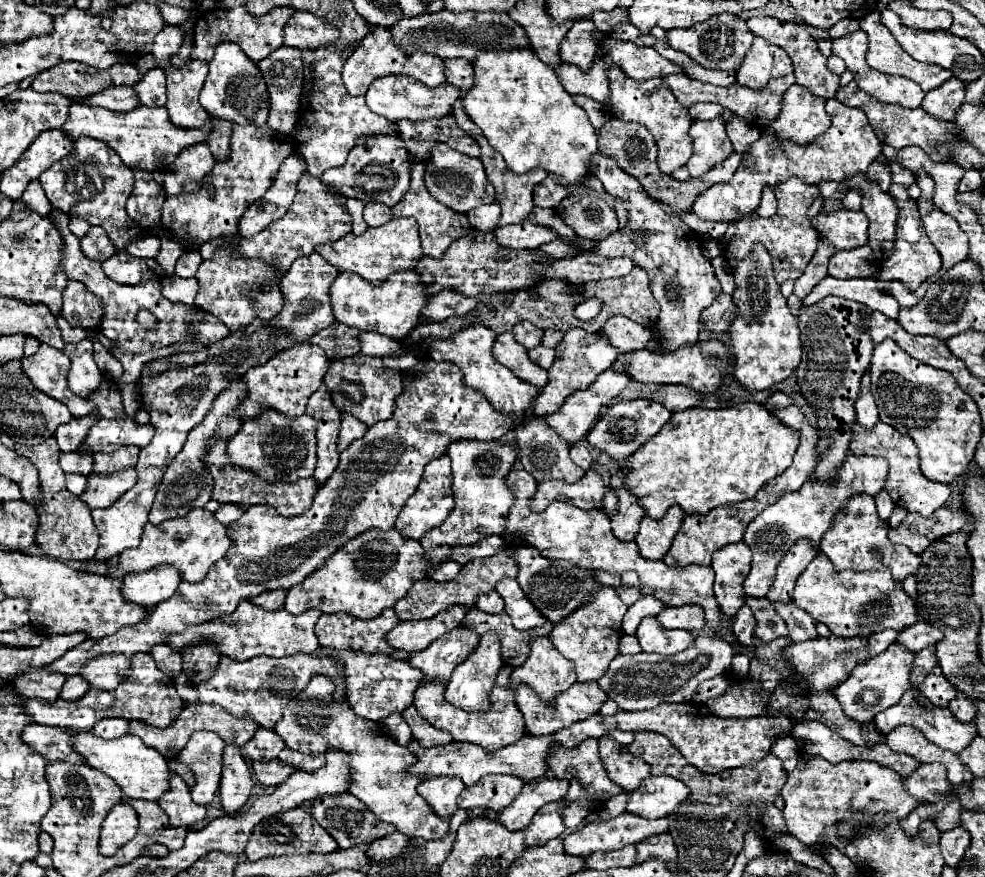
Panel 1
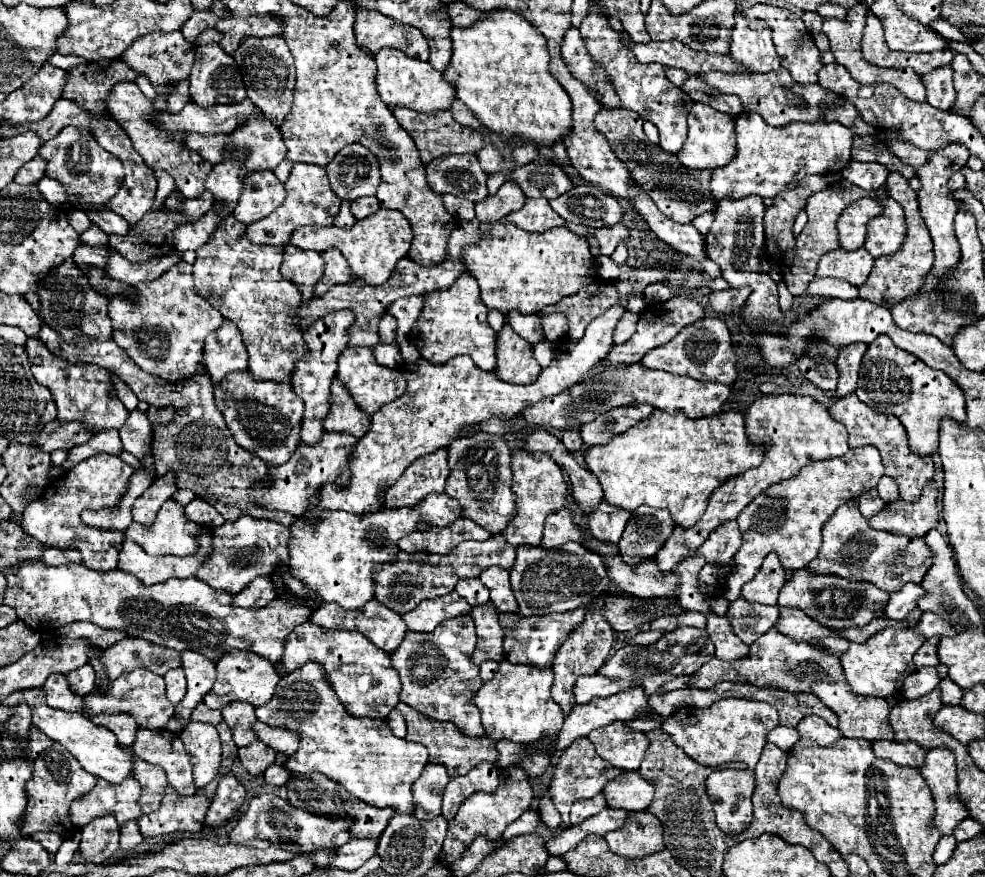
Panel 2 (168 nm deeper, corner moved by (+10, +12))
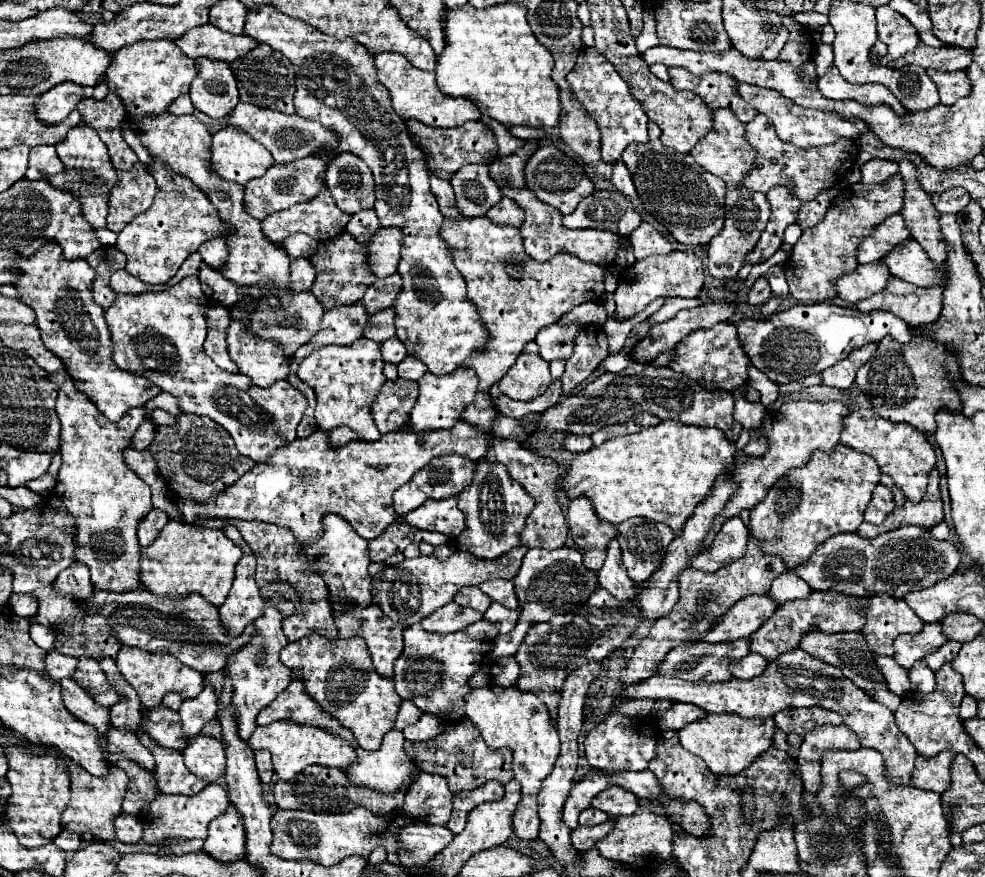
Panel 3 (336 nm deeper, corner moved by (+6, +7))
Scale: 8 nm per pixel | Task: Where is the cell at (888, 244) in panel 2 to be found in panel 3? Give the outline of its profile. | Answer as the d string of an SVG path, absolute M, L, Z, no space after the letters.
M905 241L891 251L883 263L889 267L891 275L913 283L917 287L931 287L931 283L943 283L947 281L947 267L935 267L931 259L927 259L927 253L919 247L917 241Z

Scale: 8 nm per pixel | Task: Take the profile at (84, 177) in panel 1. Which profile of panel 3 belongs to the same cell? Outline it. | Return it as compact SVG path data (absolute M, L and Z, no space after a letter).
M79 123L79 127L73 127L55 147L67 171L91 171L103 179L109 189L117 185L117 173L111 165L107 147L91 125Z

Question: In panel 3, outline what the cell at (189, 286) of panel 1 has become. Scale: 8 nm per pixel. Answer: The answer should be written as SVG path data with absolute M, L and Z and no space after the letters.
M185 277L183 281L161 293L117 295L113 305L105 311L105 319L115 349L115 363L125 371L143 375L145 379L155 383L161 391L175 395L185 413L205 415L215 423L219 423L223 429L229 431L241 455L251 457L255 463L265 461L279 447L295 441L295 429L303 417L303 411L307 409L307 399L301 395L301 391L291 387L289 381L279 381L267 389L259 389L257 385L249 383L247 375L227 373L215 367L215 363L203 351L203 341L207 335L207 321L205 321L205 313L209 309L207 301L209 299L201 291L201 283L197 277Z

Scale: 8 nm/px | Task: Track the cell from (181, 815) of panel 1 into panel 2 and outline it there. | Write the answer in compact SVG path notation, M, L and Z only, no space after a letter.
M137 758L135 760L135 778L139 780L139 784L143 788L141 798L139 798L141 810L145 814L159 810L163 794L169 786L169 782L165 778L165 772L159 766L151 766L149 762L143 762L143 760Z

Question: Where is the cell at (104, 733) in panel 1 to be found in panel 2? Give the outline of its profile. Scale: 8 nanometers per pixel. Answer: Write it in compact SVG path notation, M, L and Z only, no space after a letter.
M105 714L105 716L91 716L91 720L97 726L109 728L117 738L121 746L131 746L135 740L137 724L129 714Z

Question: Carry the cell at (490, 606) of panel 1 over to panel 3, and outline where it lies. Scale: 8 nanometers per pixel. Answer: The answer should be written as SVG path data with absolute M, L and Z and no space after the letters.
M461 587L453 599L457 605L463 607L471 607L475 611L487 611L487 607L491 605L491 599L479 589L479 587Z

